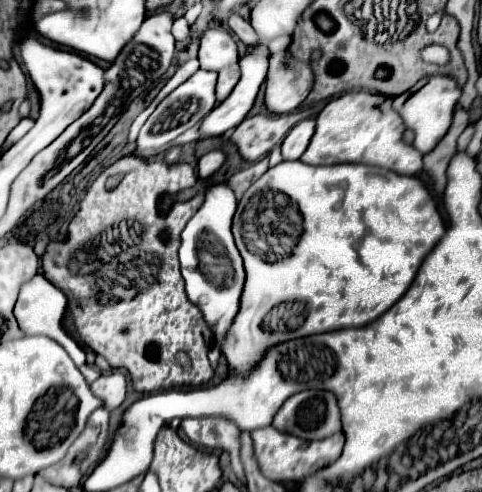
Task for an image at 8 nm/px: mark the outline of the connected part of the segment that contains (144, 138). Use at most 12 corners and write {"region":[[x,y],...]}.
{"region":[[197,70],[147,118],[137,150],[155,150],[215,108],[217,72]]}

